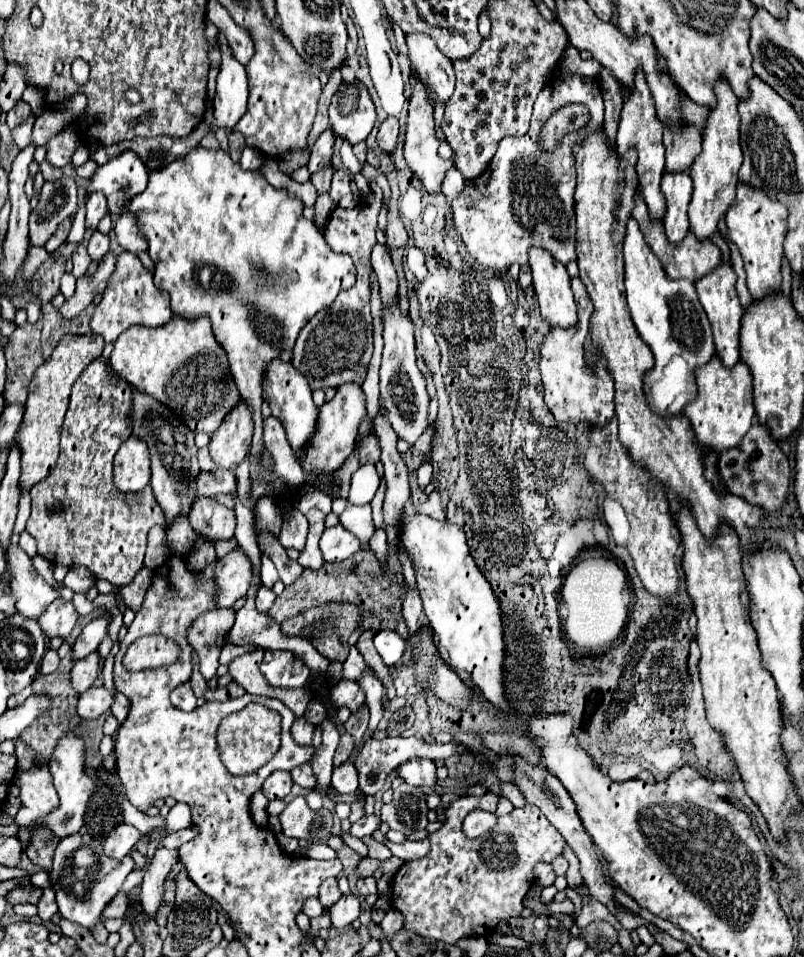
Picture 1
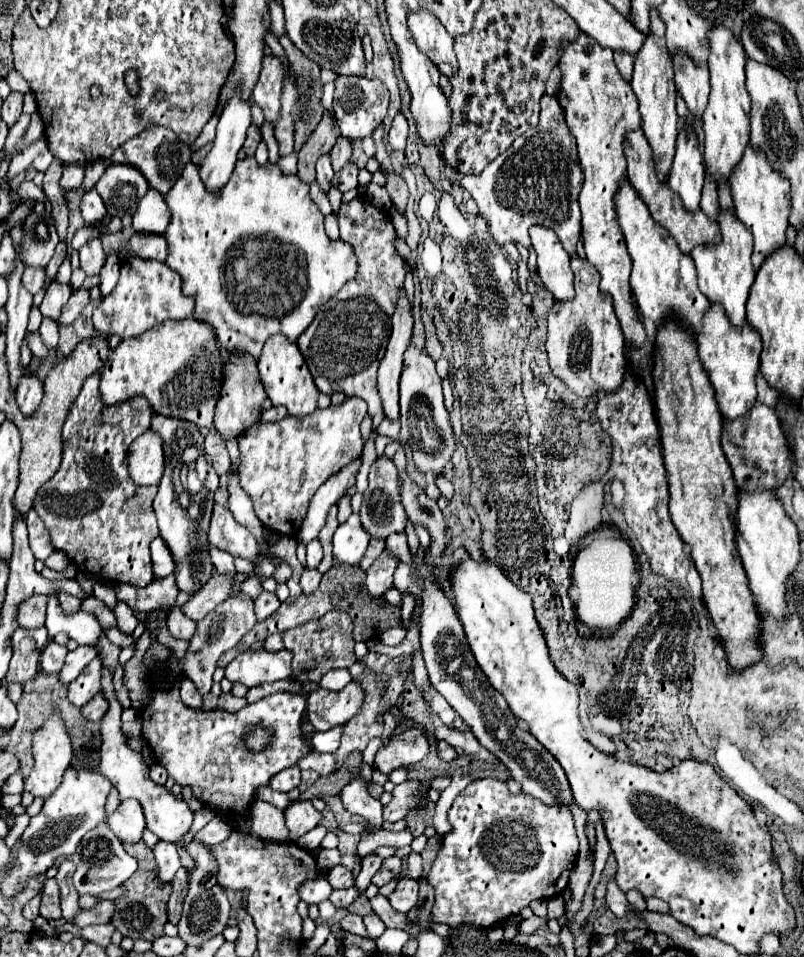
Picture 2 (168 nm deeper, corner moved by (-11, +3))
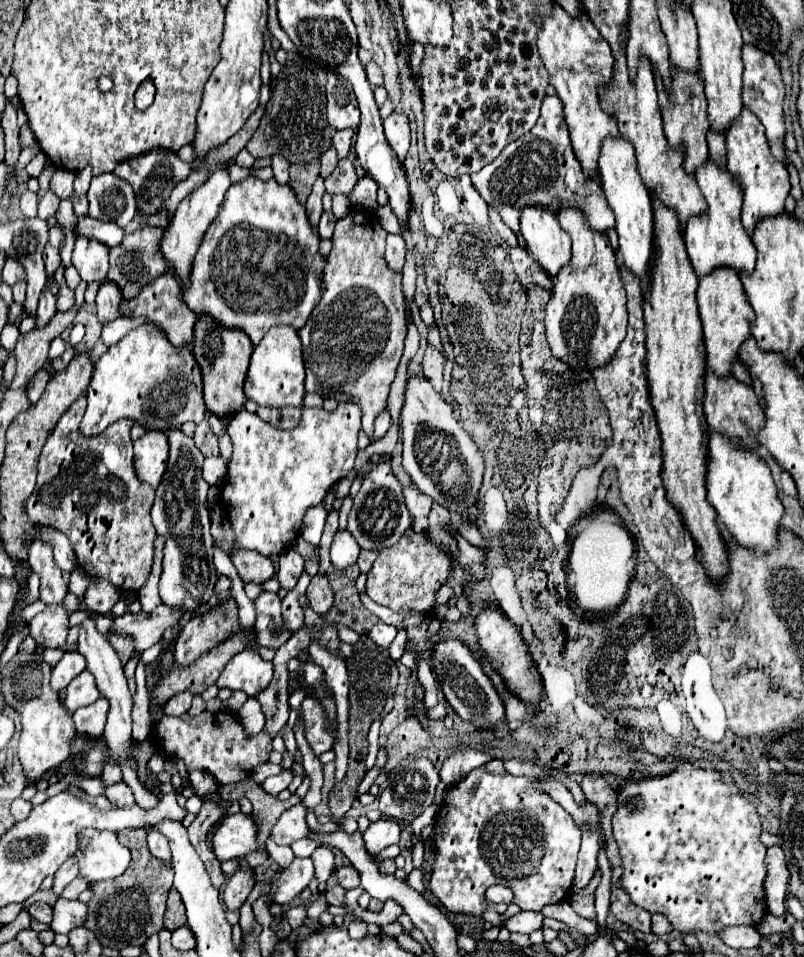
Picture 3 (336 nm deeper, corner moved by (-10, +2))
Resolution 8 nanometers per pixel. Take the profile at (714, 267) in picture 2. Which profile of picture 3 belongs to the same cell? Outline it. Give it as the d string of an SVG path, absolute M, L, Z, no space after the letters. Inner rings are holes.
M706 161L696 173L698 187L708 203L708 211L702 217L692 217L684 231L684 243L698 279L710 275L716 269L734 269L738 275L752 273L756 265L756 247L752 239L746 235L740 223L740 207L742 207L742 191L734 179L730 179L726 169L720 169L716 163Z

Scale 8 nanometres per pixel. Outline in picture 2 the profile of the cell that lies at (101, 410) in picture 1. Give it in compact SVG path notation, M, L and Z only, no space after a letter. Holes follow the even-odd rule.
M99 374L85 380L83 390L75 398L65 424L63 424L63 460L51 480L47 480L35 500L33 510L45 522L53 546L69 556L69 560L89 578L97 582L125 582L135 588L143 588L153 582L149 544L159 536L159 528L153 512L153 498L157 486L135 486L127 472L129 444L141 436L151 422L151 406L143 398L133 398L123 406L103 406L99 402Z

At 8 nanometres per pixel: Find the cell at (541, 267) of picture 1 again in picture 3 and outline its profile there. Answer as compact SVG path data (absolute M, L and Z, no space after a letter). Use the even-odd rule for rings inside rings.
M528 207L522 211L520 229L528 251L550 277L556 277L570 263L570 237L558 225L554 213Z

